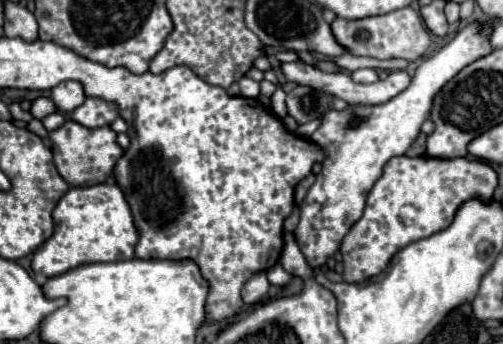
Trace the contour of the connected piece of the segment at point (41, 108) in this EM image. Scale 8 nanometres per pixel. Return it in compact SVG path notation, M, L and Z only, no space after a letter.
M40 96L40 98L36 98L36 100L32 102L32 108L30 108L30 112L32 112L32 116L34 116L34 118L42 120L44 116L48 116L48 114L56 112L56 106L52 104L52 100L50 100L50 98L44 98L44 96Z

